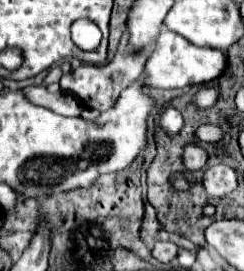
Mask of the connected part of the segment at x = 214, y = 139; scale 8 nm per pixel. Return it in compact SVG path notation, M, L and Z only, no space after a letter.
M204 124L197 129L197 137L199 137L199 141L217 145L219 141L223 141L223 129L219 125Z

